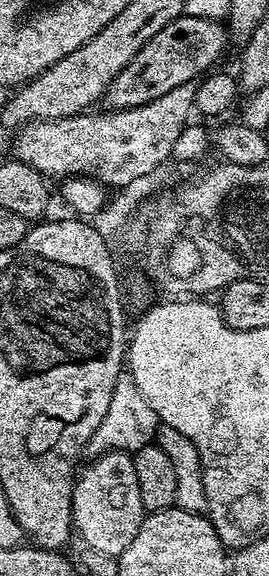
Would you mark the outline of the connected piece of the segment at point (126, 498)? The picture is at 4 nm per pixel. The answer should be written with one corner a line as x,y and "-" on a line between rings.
111,450
100,458
93,458
79,471
72,488
72,525
75,533
96,554
118,556
130,548
130,540
138,536
138,528
144,523
146,511
142,495
138,493
138,476
134,473
132,454
123,450

